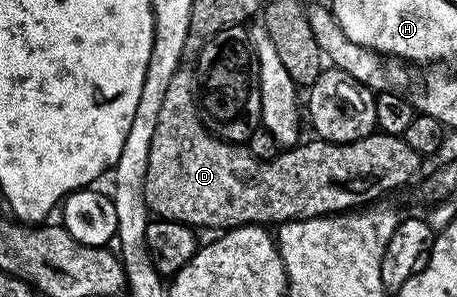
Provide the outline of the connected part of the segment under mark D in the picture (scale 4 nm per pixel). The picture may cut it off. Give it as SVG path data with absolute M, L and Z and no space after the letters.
M181 68L178 72L174 72L173 78L170 79L166 97L162 100L162 109L158 112L158 125L154 128L154 140L150 140L148 171L146 172L146 180L144 181L144 202L147 204L149 211L157 219L170 222L184 222L193 228L205 226L208 230L216 230L212 232L223 232L233 230L235 226L267 227L269 225L268 222L279 224L282 222L296 222L300 218L323 218L367 207L369 204L383 199L380 198L383 194L388 194L391 190L396 190L399 186L406 185L420 170L422 156L418 152L414 152L414 148L410 148L410 144L406 144L404 137L399 134L381 134L379 132L374 132L362 140L354 140L353 142L326 142L323 140L311 140L312 142L307 142L307 140L304 140L291 148L285 149L283 152L277 154L276 157L271 158L270 161L263 162L248 151L247 145L224 142L208 129L205 119L202 117L201 107L198 105L201 98L200 76L196 73L195 69Z

